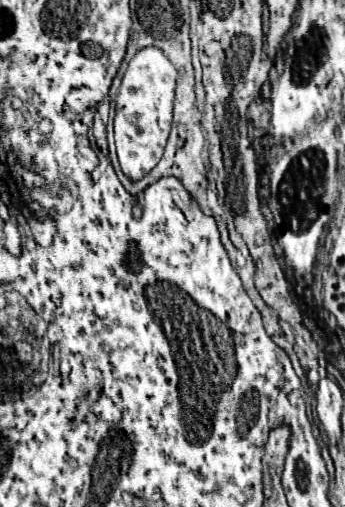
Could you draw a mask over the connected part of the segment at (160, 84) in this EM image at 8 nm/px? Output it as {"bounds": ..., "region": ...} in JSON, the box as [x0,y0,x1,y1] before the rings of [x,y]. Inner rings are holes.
{"bounds":[114,47,176,181],"region":[[[158,47],[140,49],[128,63],[120,91],[114,99],[116,101],[114,135],[120,167],[124,175],[128,175],[132,181],[144,177],[160,161],[172,125],[174,85],[176,85],[176,69]]]}

